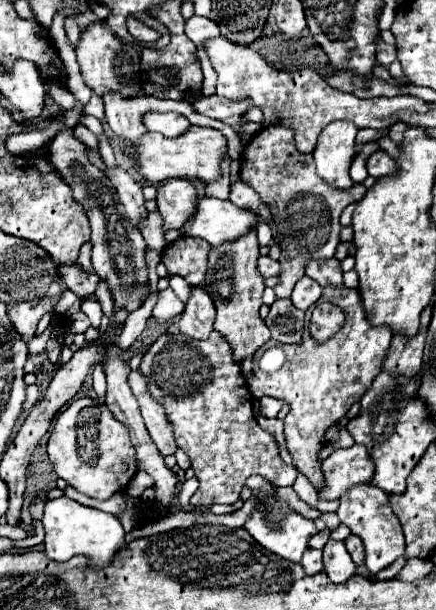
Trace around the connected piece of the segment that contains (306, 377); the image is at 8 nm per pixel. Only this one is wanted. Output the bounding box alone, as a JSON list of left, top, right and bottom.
[247,287,393,489]

